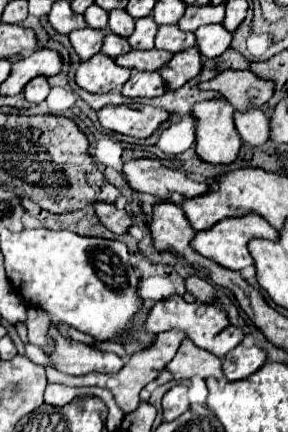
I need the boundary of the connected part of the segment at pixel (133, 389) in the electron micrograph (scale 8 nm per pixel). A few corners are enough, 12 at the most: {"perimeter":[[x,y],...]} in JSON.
{"perimeter":[[183,330],[157,336],[115,374],[65,376],[47,366],[47,380],[65,386],[109,388],[123,412],[173,360]]}

